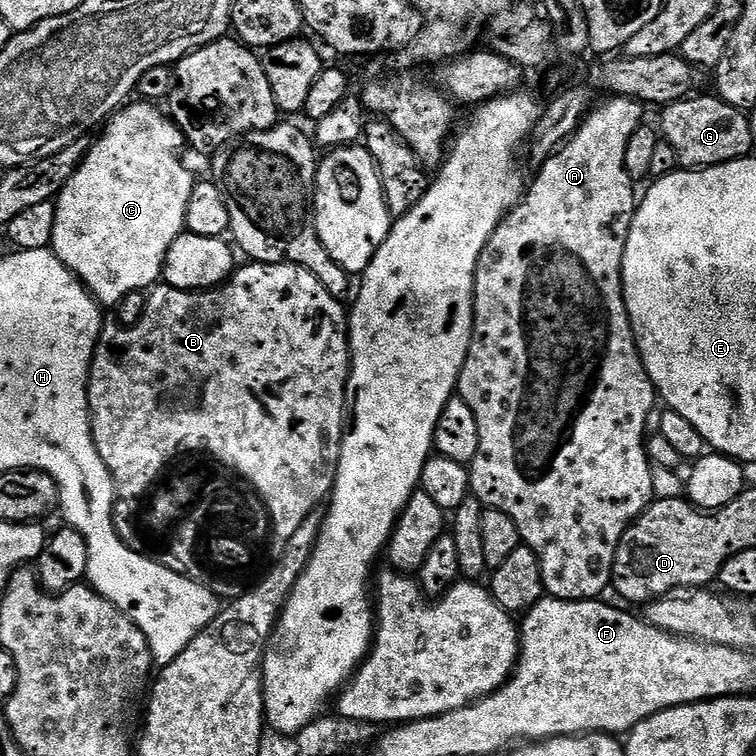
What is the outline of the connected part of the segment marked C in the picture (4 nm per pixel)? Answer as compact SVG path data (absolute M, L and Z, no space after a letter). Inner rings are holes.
M125 103L103 125L96 145L85 151L84 160L54 201L52 253L80 279L101 306L116 304L131 292L143 293L161 279L170 246L186 231L186 206L190 206L194 183L191 170L184 165L184 133L164 112L156 109L159 107L155 103L132 103Z

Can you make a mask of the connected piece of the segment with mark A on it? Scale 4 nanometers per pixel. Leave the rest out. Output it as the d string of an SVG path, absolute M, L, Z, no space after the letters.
M626 96L608 98L605 104L598 104L585 115L580 127L547 160L539 165L540 173L533 180L531 177L523 200L505 215L504 219L500 221L500 225L494 230L494 234L490 234L490 238L486 242L486 246L476 263L474 294L472 295L472 337L470 338L468 353L466 354L466 362L462 366L460 377L456 383L456 392L464 399L466 406L470 406L470 410L474 410L474 418L478 421L478 454L473 458L468 473L472 483L471 495L475 496L485 508L497 508L502 510L502 514L510 514L510 518L514 518L523 547L534 550L534 554L538 558L540 569L542 570L542 582L544 583L545 593L553 600L594 600L603 597L605 595L603 592L609 591L612 583L612 567L614 566L614 558L616 557L616 551L620 545L622 534L630 524L634 523L644 513L654 499L652 495L653 465L650 463L646 451L646 433L648 432L648 419L657 407L658 397L656 395L656 387L652 385L651 378L646 374L646 366L642 362L640 351L636 348L636 336L632 332L632 323L628 317L626 302L624 301L624 275L622 274L626 238L630 234L630 226L632 225L632 219L636 213L638 203L637 185L632 181L630 174L626 170L626 145L630 142L630 134L634 134L634 130L638 130L645 123L644 111L646 111L646 108L641 101L630 100Z

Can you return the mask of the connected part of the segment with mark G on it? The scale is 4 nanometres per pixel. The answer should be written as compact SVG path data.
M696 94L663 105L658 128L663 143L674 148L677 165L684 170L695 170L751 157L752 124L744 117L747 115L715 94L704 95Z

